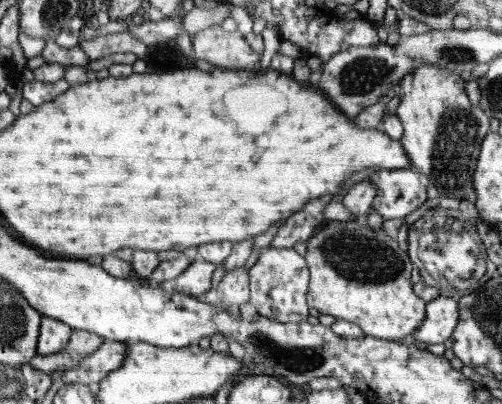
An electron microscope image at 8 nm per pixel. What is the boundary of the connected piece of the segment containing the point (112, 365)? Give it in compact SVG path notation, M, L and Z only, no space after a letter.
M106 340L96 352L90 356L84 356L77 368L67 370L59 385L64 384L88 384L93 388L100 380L106 378L108 372L114 372L122 366L126 358L126 343L120 341Z

